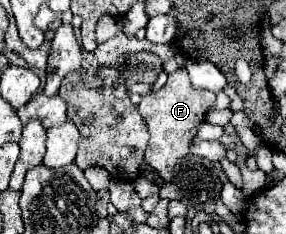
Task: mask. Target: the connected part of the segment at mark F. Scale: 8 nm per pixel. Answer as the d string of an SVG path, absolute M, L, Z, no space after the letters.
M177 69L175 73L169 73L165 87L141 99L139 113L145 119L149 135L151 135L147 151L145 151L145 161L165 181L171 181L175 163L189 153L189 145L197 133L197 127L205 121L205 115L213 107L213 101L215 101L215 93L205 91L205 89L195 89L191 85L191 77L187 69Z

